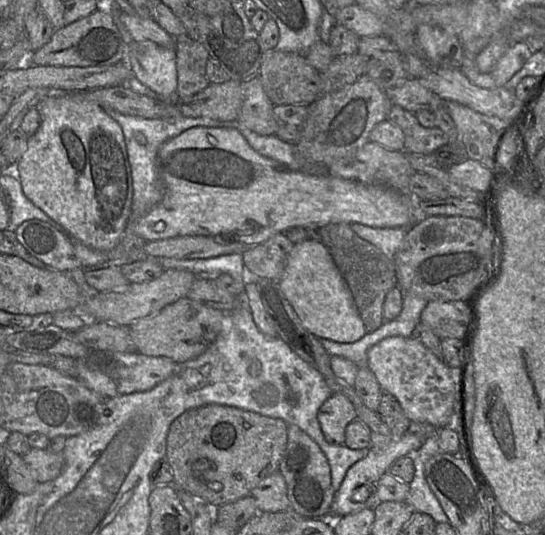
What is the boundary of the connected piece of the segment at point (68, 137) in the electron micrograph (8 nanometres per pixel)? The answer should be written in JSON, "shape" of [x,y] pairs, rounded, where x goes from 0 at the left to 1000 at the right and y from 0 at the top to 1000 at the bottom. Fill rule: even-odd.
{"shape":[[[145,174],[84,179],[66,204],[73,236],[51,256],[48,280],[29,305],[44,364],[156,460],[182,469],[206,467],[224,449],[244,376],[240,320],[222,237],[185,198]]]}

